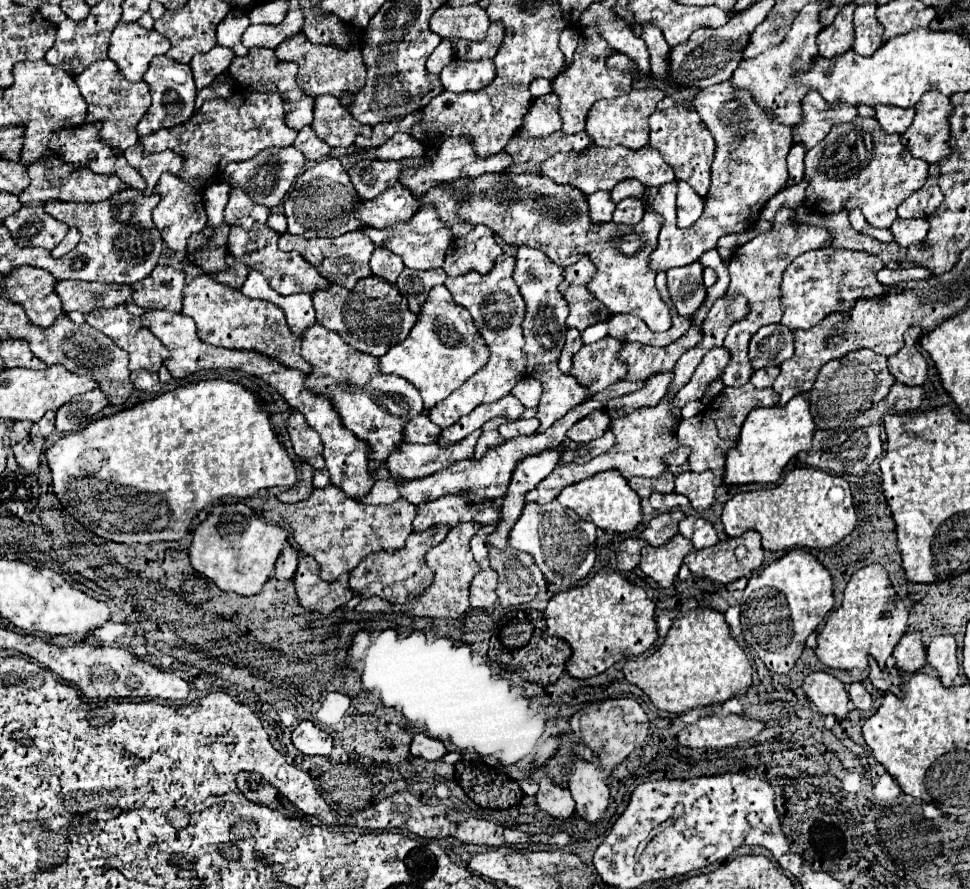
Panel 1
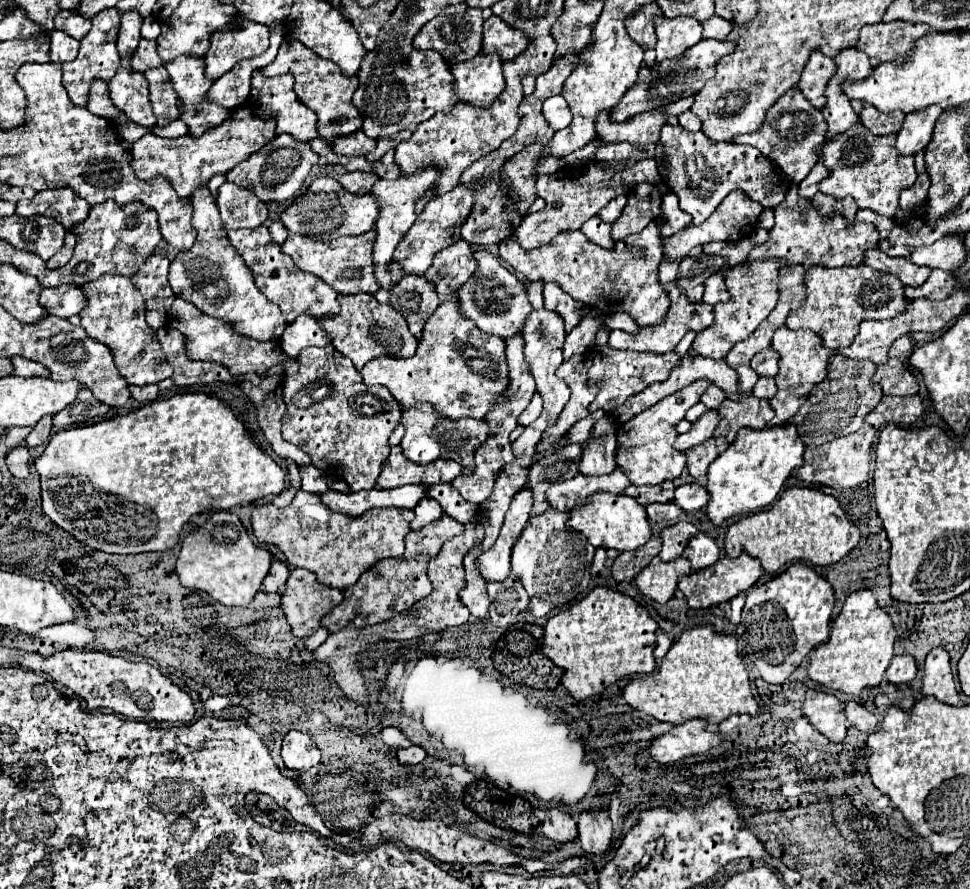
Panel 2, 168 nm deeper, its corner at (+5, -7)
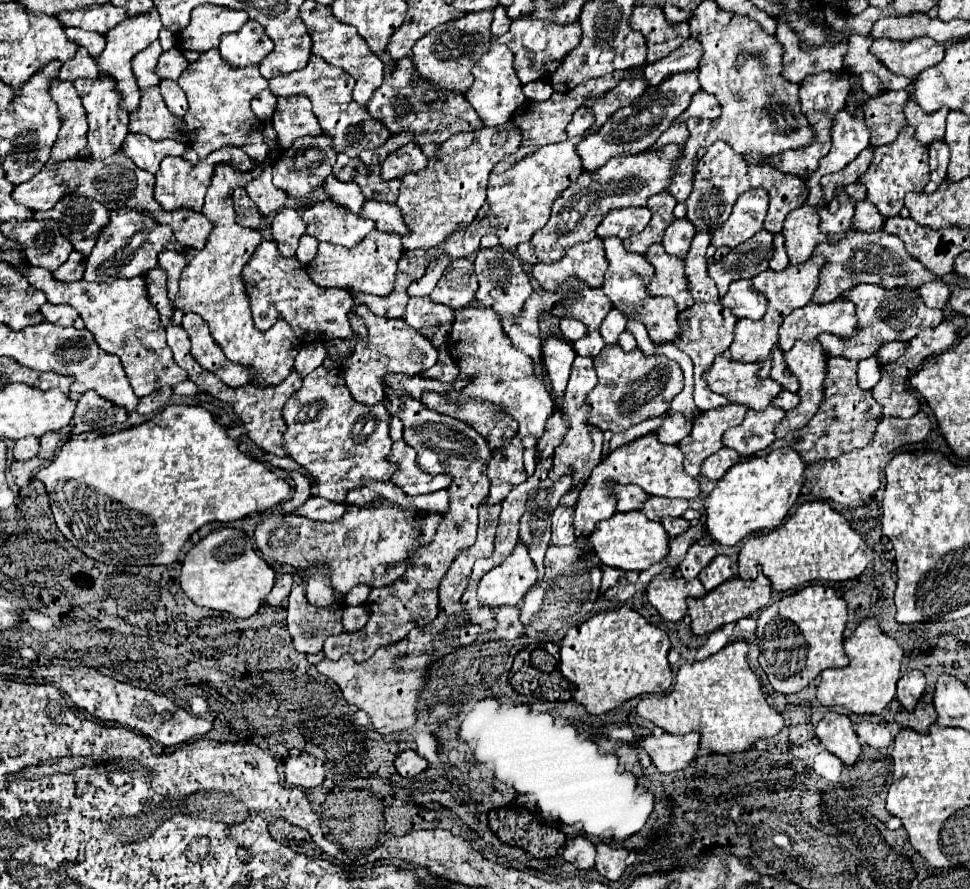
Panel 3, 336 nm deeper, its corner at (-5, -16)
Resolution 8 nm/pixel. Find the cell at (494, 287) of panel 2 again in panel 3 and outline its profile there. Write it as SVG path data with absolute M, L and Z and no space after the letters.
M479 250L475 258L475 274L479 278L479 290L477 290L477 302L485 308L495 310L501 318L505 316L517 316L525 304L525 300L531 296L533 286L529 272L525 270L525 264L507 250Z

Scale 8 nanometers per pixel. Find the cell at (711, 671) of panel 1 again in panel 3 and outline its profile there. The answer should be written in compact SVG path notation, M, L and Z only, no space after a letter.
M731 642L715 656L683 664L677 672L673 692L643 698L637 704L637 714L669 734L699 732L699 746L713 754L737 754L751 750L757 740L777 736L785 724L783 716L767 704L761 684L745 658L747 642Z

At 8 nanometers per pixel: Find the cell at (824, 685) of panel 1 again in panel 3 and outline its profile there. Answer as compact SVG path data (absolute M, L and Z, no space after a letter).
M827 712L825 718L817 724L817 738L827 752L835 754L845 766L857 762L861 754L859 736L853 730L851 720L845 714Z

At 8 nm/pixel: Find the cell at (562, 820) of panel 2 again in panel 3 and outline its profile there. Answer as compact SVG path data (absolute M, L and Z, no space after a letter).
M585 836L573 838L563 850L563 858L571 862L575 868L589 872L595 868L595 846Z

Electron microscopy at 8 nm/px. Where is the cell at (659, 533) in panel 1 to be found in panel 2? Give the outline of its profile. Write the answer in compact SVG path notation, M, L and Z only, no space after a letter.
M679 521L679 523L663 529L659 533L659 537L663 539L663 549L661 549L659 557L663 561L671 561L671 559L679 557L683 553L683 549L685 549L689 537L695 535L695 533L697 533L697 529L687 521Z

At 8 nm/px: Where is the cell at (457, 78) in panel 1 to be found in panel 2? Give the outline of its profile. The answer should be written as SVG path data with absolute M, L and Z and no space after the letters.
M477 55L469 61L455 63L451 67L455 77L453 91L465 103L473 103L479 107L489 105L505 87L501 59L499 55Z

